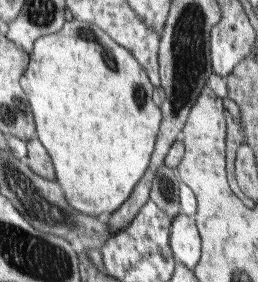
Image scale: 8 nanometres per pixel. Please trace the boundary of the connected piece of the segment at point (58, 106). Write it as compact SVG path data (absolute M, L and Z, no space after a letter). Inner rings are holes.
M74 19L64 24L63 30L37 39L33 50L30 52L30 56L31 61L27 67L27 71L25 71L22 79L20 79L20 83L26 92L29 99L28 103L30 103L31 111L35 116L35 123L37 125L36 137L47 148L55 164L55 170L57 171L56 181L61 185L68 203L74 209L91 216L107 217L131 197L131 194L135 191L135 187L143 179L143 175L150 165L157 135L160 131L160 124L163 118L162 110L161 106L156 105L152 100L154 89L150 81L148 81L144 66L140 63L139 59L136 59L133 51L122 47L104 30L100 30L94 24Z

